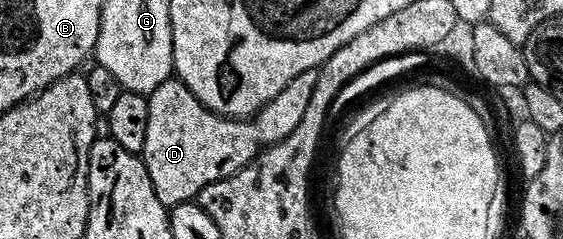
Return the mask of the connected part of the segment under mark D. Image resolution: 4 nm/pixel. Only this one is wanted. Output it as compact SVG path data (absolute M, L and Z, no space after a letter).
M309 75L299 76L260 111L251 124L226 120L205 109L180 80L167 81L154 94L148 95L149 127L143 161L161 203L166 208L174 208L200 199L208 186L232 178L237 171L250 165L258 157L260 146L273 148L294 137L300 131L297 129L301 121L310 113L305 107L310 85Z

